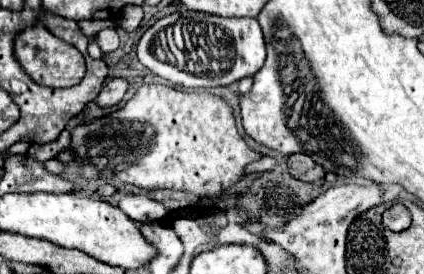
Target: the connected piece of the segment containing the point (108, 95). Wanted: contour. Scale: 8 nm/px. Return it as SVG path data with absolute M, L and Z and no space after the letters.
M113 78L113 80L107 82L107 86L103 86L103 90L101 90L101 94L97 96L95 104L97 104L99 108L115 106L115 104L119 104L119 102L123 100L125 92L127 92L127 80L123 80L123 78Z

